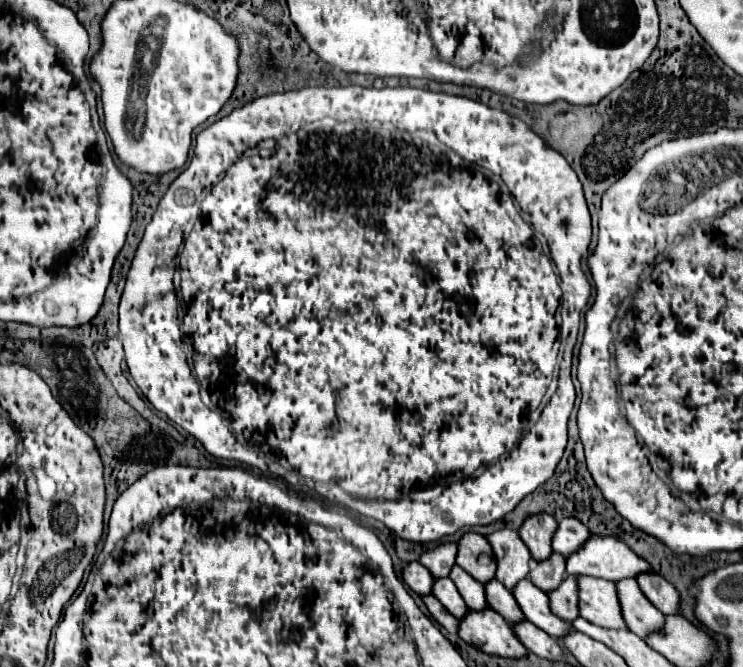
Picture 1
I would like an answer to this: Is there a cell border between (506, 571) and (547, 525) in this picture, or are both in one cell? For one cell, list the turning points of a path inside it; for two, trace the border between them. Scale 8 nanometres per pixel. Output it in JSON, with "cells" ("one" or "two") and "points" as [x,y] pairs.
{"cells":"two","points":[[518,531],[518,533],[521,535],[521,540],[523,540],[523,542],[527,545],[527,548],[531,551],[531,556],[533,556],[534,562]]}

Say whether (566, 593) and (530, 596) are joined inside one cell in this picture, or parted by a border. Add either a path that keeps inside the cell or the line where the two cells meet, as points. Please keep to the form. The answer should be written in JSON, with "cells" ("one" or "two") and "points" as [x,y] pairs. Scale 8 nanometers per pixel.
{"cells":"two","points":[[549,594],[548,597],[550,600],[550,605],[554,613],[557,616],[559,616],[559,618],[571,621],[572,623]]}

